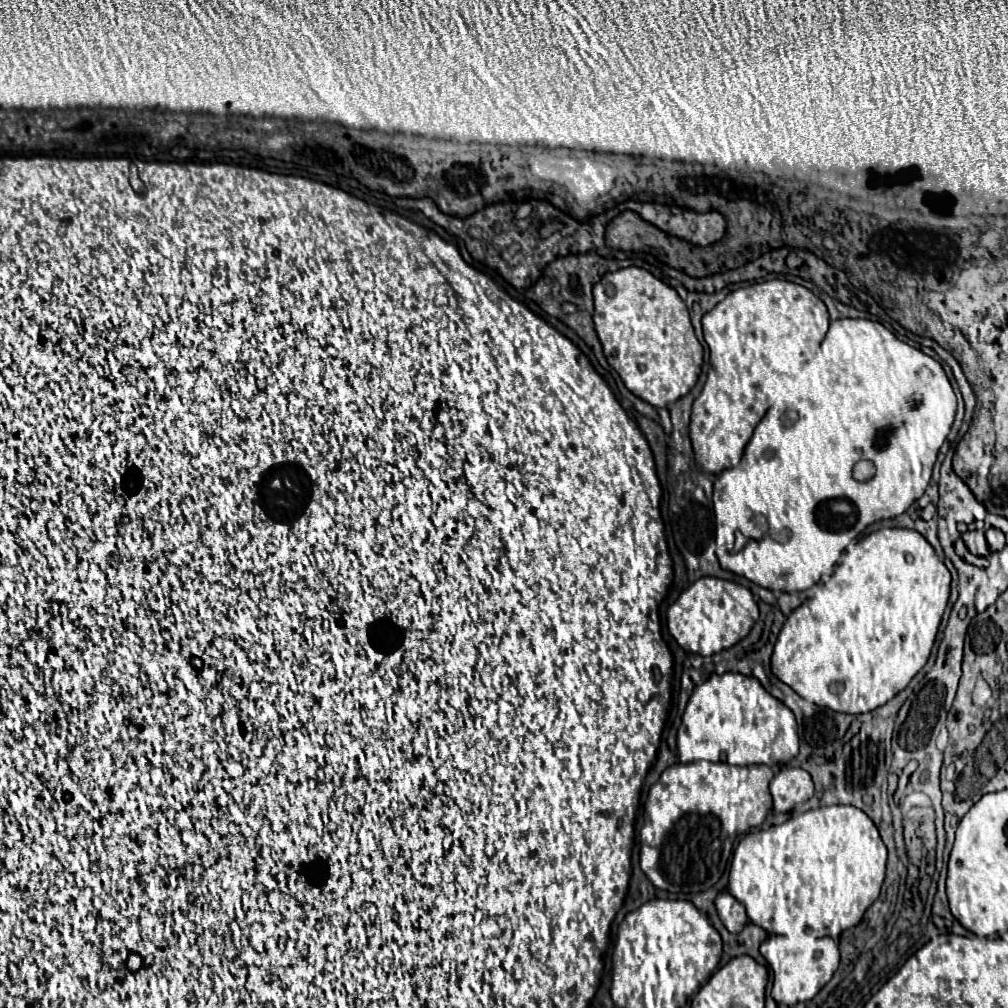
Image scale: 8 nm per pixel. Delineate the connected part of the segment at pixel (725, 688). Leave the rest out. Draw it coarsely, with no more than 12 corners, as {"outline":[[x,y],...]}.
{"outline":[[710,675],[677,734],[679,761],[786,765],[794,713],[756,677]]}

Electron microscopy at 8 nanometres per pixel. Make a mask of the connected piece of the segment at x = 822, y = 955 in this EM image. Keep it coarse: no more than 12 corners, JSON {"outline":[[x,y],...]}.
{"outline":[[770,935],[760,953],[774,971],[772,997],[794,1007],[834,975],[832,937],[794,943]]}

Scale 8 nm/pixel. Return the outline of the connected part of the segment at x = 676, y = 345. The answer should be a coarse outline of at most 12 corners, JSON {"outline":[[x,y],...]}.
{"outline":[[650,271],[594,285],[608,363],[666,407],[704,349],[686,303]]}

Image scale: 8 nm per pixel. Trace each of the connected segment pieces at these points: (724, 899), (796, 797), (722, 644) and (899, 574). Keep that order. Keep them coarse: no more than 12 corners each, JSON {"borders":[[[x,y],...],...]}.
{"borders":[[[728,891],[716,897],[716,909],[730,933],[748,923],[746,909]],[[784,767],[770,781],[774,811],[814,796],[808,771]],[[700,577],[668,607],[688,653],[744,639],[758,605],[750,589]],[[914,529],[848,545],[772,673],[859,715],[926,665],[950,571]]]}

